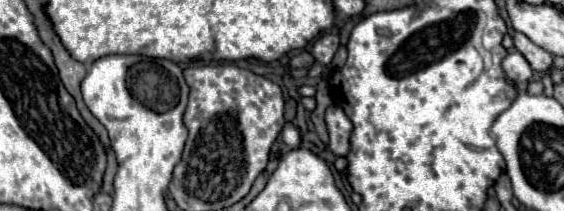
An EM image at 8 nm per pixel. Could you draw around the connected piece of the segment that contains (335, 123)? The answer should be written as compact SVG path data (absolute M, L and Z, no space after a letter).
M330 105L326 109L326 125L330 133L330 149L334 151L334 155L348 155L352 121L346 117L346 113L340 107Z

